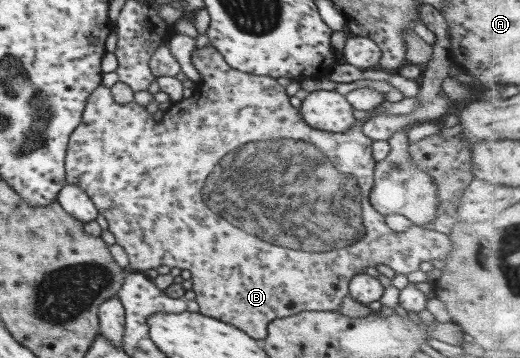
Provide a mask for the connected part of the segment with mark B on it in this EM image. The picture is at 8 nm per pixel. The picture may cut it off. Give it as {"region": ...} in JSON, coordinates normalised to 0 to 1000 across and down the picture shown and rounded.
{"region":[[[404,123],[375,134],[365,154],[367,182],[385,212],[365,274],[329,285],[323,304],[304,341],[296,341],[290,318],[279,302],[265,296],[254,279],[246,291],[227,293],[208,246],[188,240],[169,274],[156,316],[152,352],[131,385],[125,422],[123,469],[125,508],[150,517],[177,561],[187,598],[208,626],[208,640],[223,682],[229,682],[246,721],[246,754],[275,760],[302,743],[323,743],[363,754],[367,765],[367,810],[383,855],[383,874],[392,883],[423,891],[423,899],[452,911],[469,925],[488,950],[512,939],[515,899],[531,888],[546,888],[581,869],[646,869],[658,835],[667,824],[667,793],[683,765],[696,763],[696,749],[738,737],[765,765],[785,765],[804,757],[804,737],[819,726],[854,726],[867,701],[867,668],[860,654],[819,642],[790,628],[783,642],[758,648],[738,623],[738,606],[715,581],[710,567],[710,531],[717,517],[717,469],[721,450],[713,436],[713,397],[698,377],[696,349],[712,330],[729,321],[785,321],[800,304],[800,274],[775,274],[752,288],[735,282],[731,296],[708,313],[708,330],[685,335],[685,346],[662,372],[637,372],[596,358],[581,338],[581,324],[569,302],[556,291],[546,237],[519,215],[492,209],[448,193],[435,179],[429,156]]]}

